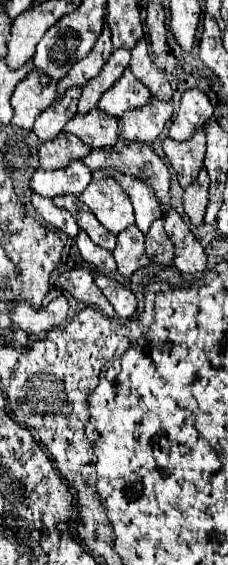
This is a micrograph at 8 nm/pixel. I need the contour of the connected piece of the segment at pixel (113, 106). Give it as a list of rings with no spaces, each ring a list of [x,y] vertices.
[[[126,71],[122,75],[120,83],[116,83],[116,87],[112,87],[112,91],[106,91],[100,97],[98,111],[102,111],[102,113],[118,119],[126,111],[140,109],[140,107],[144,107],[148,103],[150,103],[148,89],[138,79],[132,79],[130,71]]]

